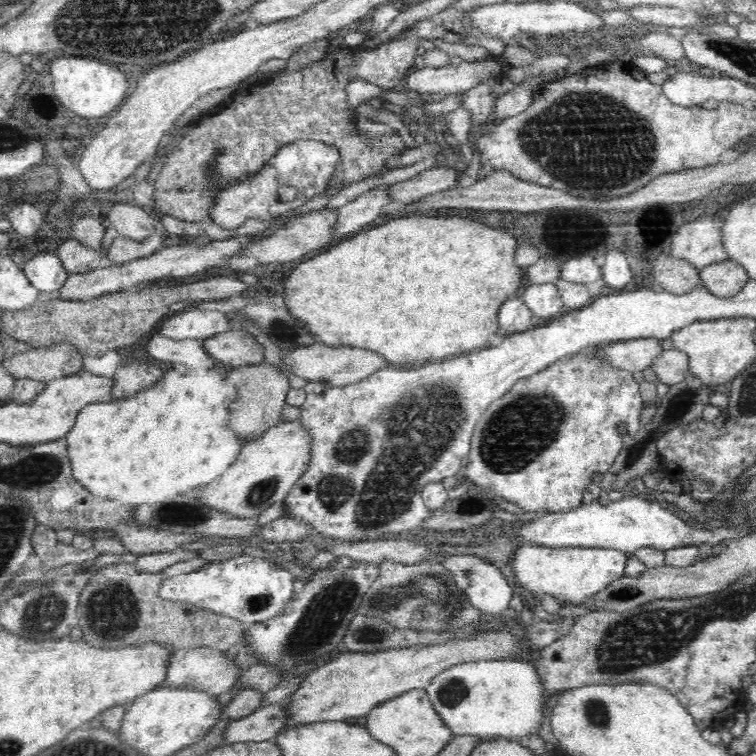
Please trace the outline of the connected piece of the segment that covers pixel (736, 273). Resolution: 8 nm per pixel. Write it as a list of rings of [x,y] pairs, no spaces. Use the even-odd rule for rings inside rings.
[[[731,259],[702,267],[700,276],[702,277],[702,285],[718,295],[734,294],[749,279],[747,268]]]

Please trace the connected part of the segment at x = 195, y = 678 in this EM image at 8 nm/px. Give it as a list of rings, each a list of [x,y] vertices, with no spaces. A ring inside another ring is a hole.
[[[209,647],[180,649],[173,658],[164,683],[197,683],[210,694],[230,692],[241,679],[242,667],[237,656],[230,658],[224,651]]]

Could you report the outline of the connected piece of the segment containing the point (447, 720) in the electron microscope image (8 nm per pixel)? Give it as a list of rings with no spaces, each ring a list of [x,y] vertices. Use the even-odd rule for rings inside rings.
[[[498,661],[458,665],[438,675],[426,688],[426,696],[452,736],[478,736],[517,742],[522,736],[538,733],[543,717],[539,703],[542,695],[534,680],[530,662]]]

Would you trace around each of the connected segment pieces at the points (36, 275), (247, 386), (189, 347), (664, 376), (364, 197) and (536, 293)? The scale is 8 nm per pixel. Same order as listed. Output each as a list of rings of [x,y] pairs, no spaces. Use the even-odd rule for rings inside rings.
[[[43,251],[32,256],[26,262],[23,272],[32,286],[42,292],[60,290],[70,274],[56,251]]]
[[[268,362],[234,366],[234,370],[229,373],[229,376],[237,379],[238,386],[241,388],[237,390],[236,400],[228,407],[230,412],[229,426],[237,435],[242,436],[246,442],[250,442],[250,440],[259,438],[260,434],[266,432],[268,428],[283,421],[281,412],[287,405],[288,392],[292,389],[289,376]]]
[[[156,333],[147,344],[147,352],[154,358],[170,363],[183,363],[188,367],[214,367],[218,360],[205,349],[198,338],[174,339]]]
[[[668,349],[651,367],[660,382],[676,385],[684,382],[690,374],[690,358],[681,350]]]
[[[398,183],[376,186],[360,194],[346,205],[337,208],[339,223],[335,238],[350,238],[362,231],[364,226],[380,215],[380,210],[384,206],[392,202],[391,190]]]
[[[555,283],[526,284],[520,297],[524,304],[540,318],[556,318],[571,310],[561,299]]]

